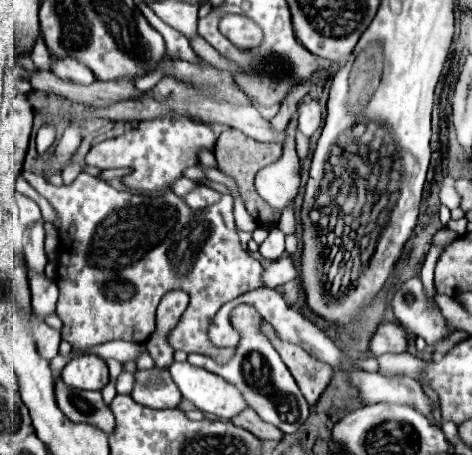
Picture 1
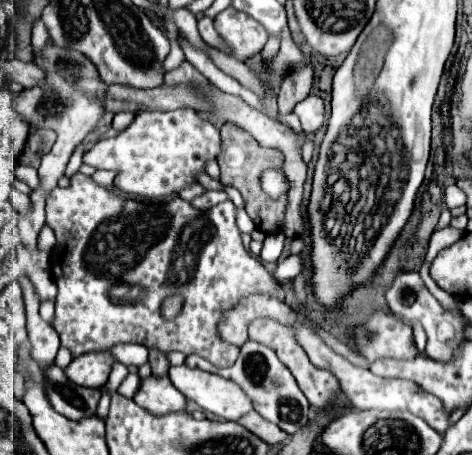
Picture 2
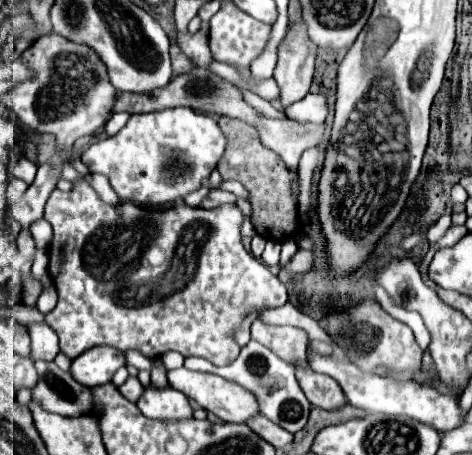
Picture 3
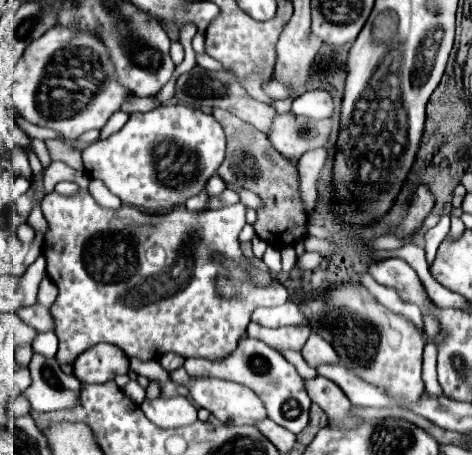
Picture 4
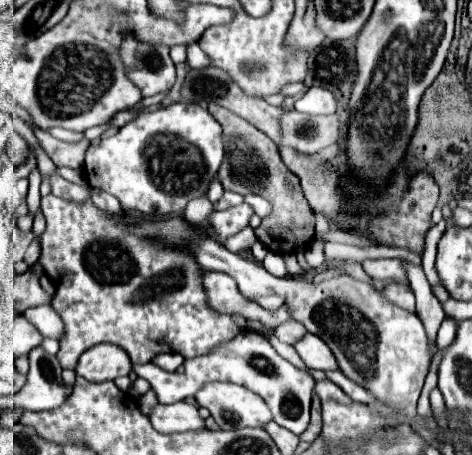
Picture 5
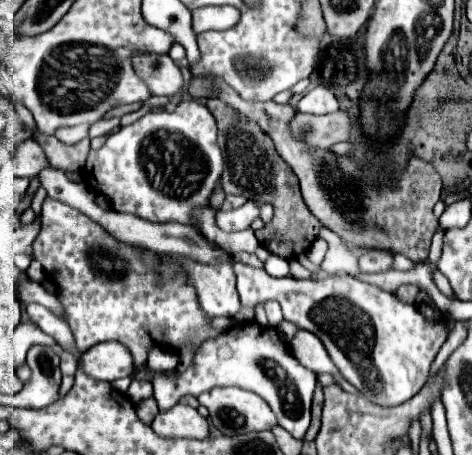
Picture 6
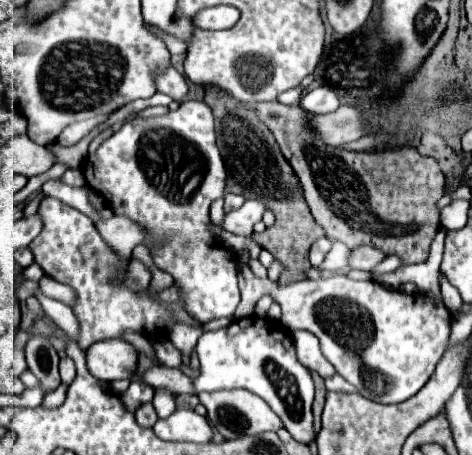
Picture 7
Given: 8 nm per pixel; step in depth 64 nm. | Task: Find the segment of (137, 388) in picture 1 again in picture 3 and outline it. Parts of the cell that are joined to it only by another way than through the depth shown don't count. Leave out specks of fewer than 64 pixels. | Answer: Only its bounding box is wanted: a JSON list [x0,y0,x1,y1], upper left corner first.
[138,386,192,422]

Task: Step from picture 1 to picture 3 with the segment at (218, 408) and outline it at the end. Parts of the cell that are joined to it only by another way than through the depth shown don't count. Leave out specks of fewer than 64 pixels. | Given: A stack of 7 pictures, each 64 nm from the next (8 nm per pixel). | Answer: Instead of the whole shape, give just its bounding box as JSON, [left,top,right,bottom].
[168,366,260,424]

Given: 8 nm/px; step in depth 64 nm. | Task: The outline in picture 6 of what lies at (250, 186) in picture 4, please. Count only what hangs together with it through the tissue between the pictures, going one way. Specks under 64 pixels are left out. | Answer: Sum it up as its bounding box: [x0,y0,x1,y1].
[206,98,320,258]

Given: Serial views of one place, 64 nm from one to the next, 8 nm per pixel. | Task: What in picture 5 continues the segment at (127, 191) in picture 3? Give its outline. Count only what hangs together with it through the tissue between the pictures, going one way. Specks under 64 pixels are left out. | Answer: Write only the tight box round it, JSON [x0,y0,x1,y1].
[86,102,224,218]

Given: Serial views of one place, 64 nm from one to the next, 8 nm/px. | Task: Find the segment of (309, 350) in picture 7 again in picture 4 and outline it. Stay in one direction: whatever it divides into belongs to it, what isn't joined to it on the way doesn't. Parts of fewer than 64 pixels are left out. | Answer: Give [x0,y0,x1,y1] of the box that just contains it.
[302,334,338,368]

